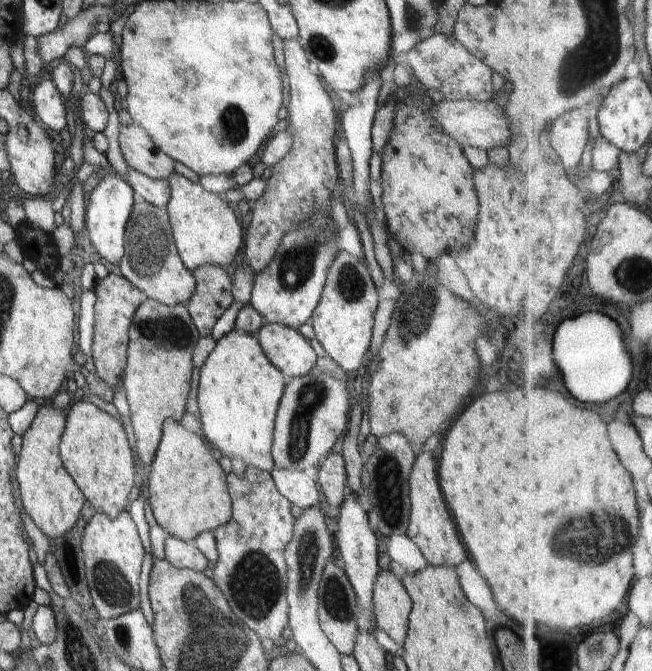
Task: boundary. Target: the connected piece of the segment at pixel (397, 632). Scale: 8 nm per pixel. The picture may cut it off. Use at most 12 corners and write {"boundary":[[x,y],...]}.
{"boundary":[[380,570],[372,614],[404,644],[412,601],[400,578]]}

